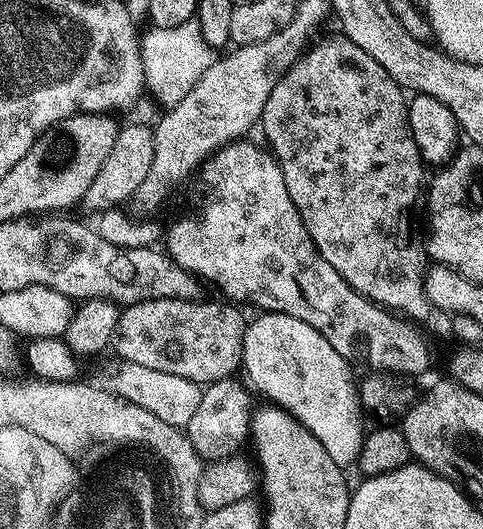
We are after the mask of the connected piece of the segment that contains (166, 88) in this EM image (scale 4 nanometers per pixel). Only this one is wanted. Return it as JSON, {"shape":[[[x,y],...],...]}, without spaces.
{"shape":[[[198,19],[186,20],[180,24],[169,24],[166,26],[148,27],[148,32],[142,33],[139,49],[141,50],[141,62],[145,70],[145,88],[159,104],[164,104],[164,109],[171,109],[175,104],[181,102],[189,90],[198,82],[198,79],[205,74],[205,70],[217,59],[216,49],[211,48],[209,42],[202,34],[202,26]]]}

